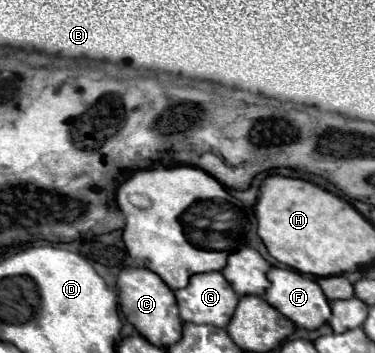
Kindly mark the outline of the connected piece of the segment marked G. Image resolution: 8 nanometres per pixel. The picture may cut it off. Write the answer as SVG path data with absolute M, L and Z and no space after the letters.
M198 273L184 289L174 291L180 317L186 323L226 327L238 305L238 295L222 273Z

